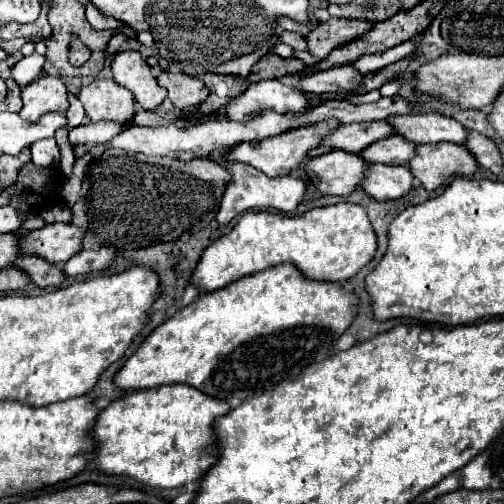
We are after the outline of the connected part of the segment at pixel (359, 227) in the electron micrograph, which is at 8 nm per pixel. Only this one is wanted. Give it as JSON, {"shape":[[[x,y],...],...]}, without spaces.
{"shape":[[[340,202],[312,208],[300,216],[284,216],[280,212],[246,212],[230,234],[220,236],[204,250],[192,274],[192,282],[200,286],[202,294],[206,294],[284,262],[294,264],[306,278],[342,282],[358,274],[374,258],[376,248],[376,232],[366,210],[358,204]]]}

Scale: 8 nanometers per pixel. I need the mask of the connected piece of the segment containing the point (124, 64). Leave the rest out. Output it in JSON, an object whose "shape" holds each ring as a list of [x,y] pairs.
{"shape":[[[124,50],[112,58],[114,82],[128,88],[134,100],[144,110],[154,110],[166,98],[166,90],[158,86],[156,78],[150,74],[150,66],[142,60],[138,50]]]}

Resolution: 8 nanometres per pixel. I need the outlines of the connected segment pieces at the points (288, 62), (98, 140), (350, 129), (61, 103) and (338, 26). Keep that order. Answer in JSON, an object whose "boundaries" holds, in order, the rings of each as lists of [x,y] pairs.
{"boundaries":[[[[266,54],[250,70],[248,82],[252,82],[252,80],[258,82],[258,80],[264,80],[264,78],[282,78],[286,74],[298,74],[302,70],[304,70],[304,62],[300,62],[300,60],[280,58],[276,54]]],[[[88,122],[70,130],[68,138],[72,144],[106,144],[122,128],[122,122]]],[[[386,120],[380,122],[360,122],[360,124],[340,124],[338,130],[332,130],[320,144],[334,150],[344,150],[358,154],[376,140],[394,134],[392,126]]],[[[42,74],[34,82],[22,88],[22,110],[20,118],[26,122],[36,122],[46,112],[60,112],[68,110],[68,92],[60,78]]],[[[330,18],[328,22],[320,22],[318,28],[308,32],[304,38],[308,42],[308,52],[324,60],[334,48],[344,46],[372,28],[370,22],[362,20],[348,20],[348,18]]]]}

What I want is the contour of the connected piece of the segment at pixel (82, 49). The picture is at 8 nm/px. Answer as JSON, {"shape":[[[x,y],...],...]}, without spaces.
{"shape":[[[72,36],[70,40],[70,54],[68,54],[68,62],[72,66],[82,66],[86,60],[90,58],[90,50],[80,42],[78,36]]]}

